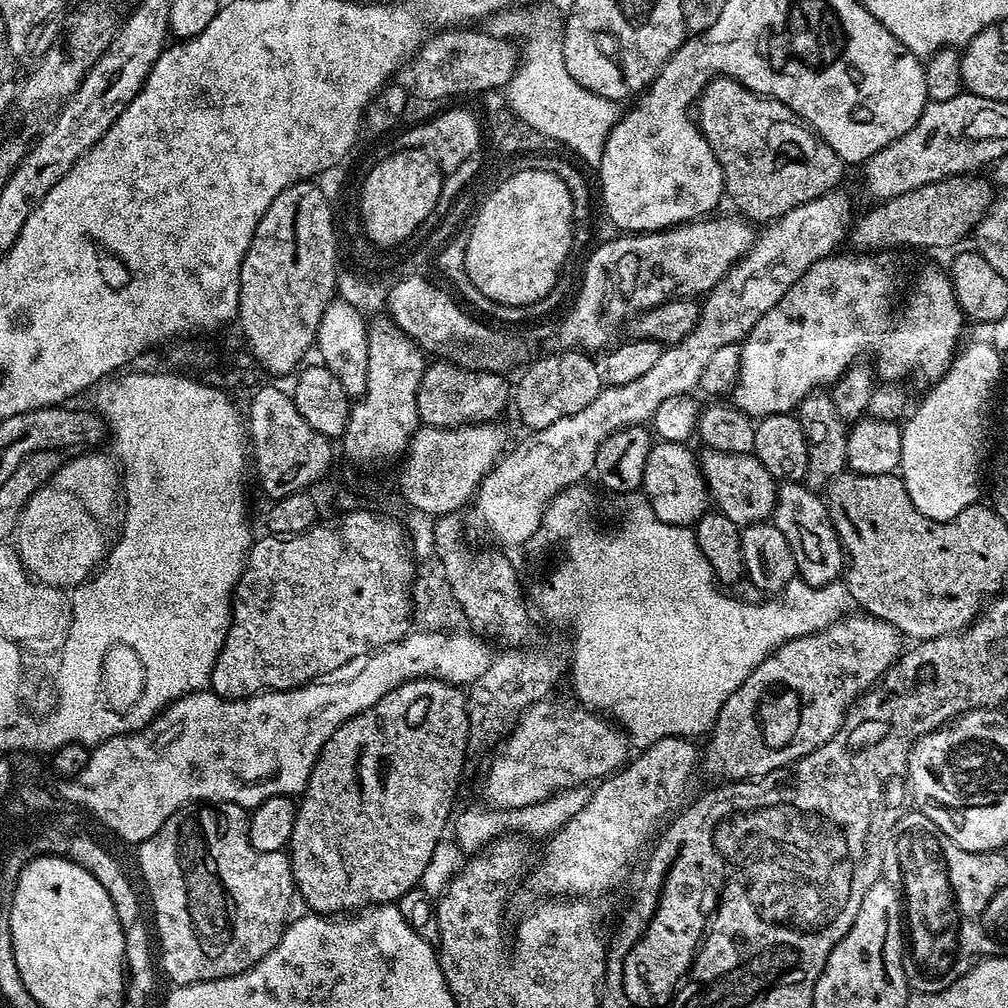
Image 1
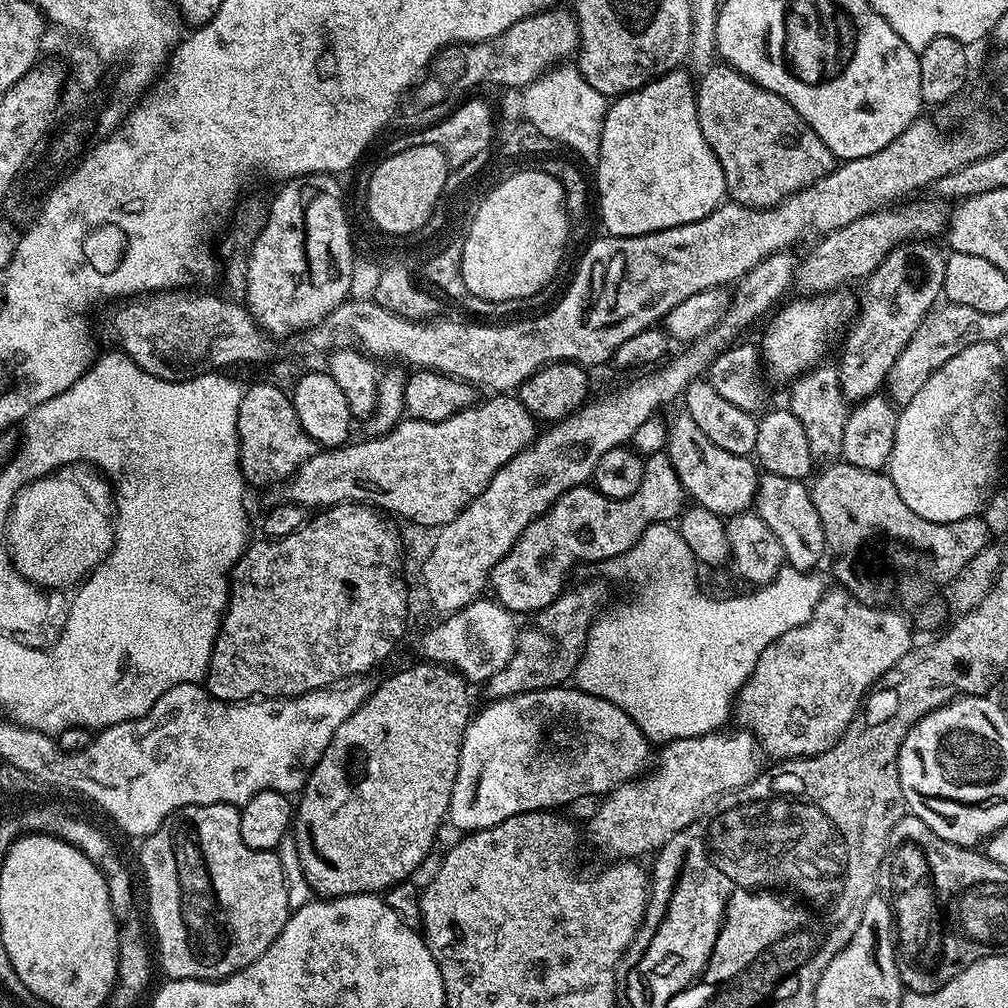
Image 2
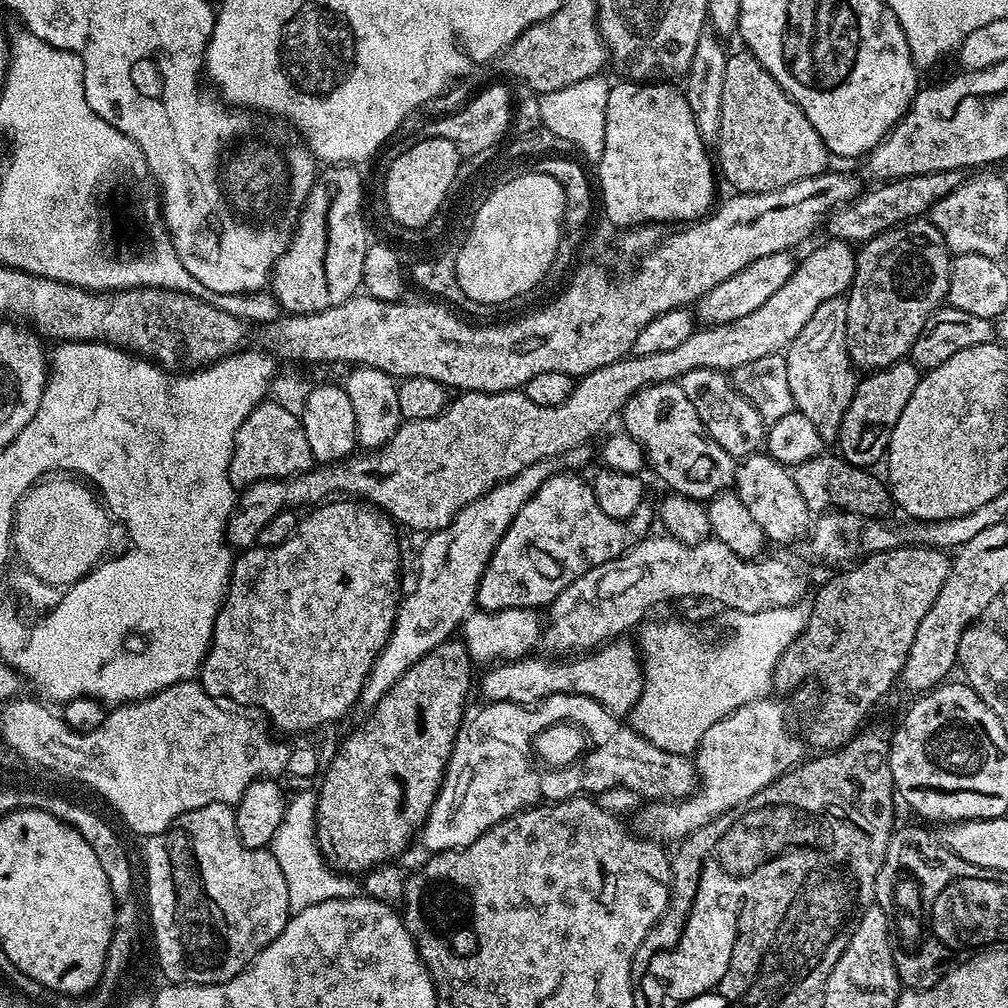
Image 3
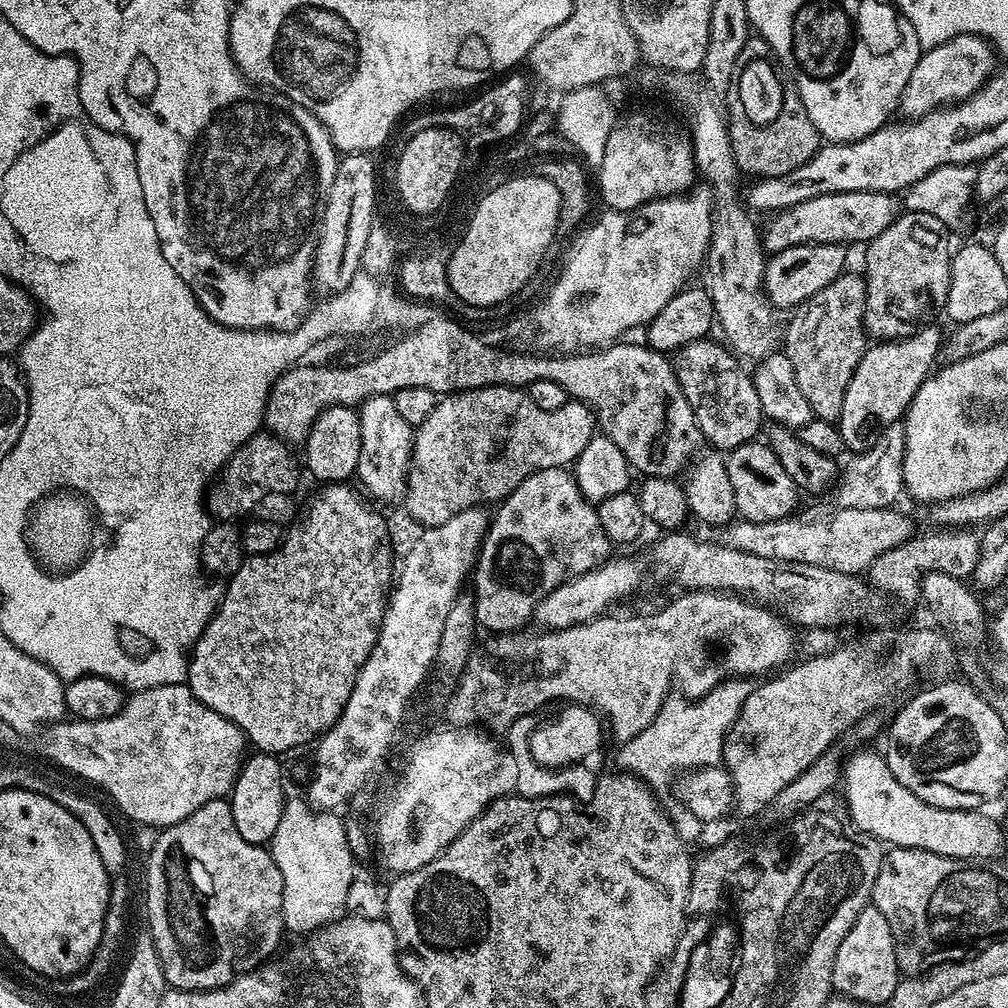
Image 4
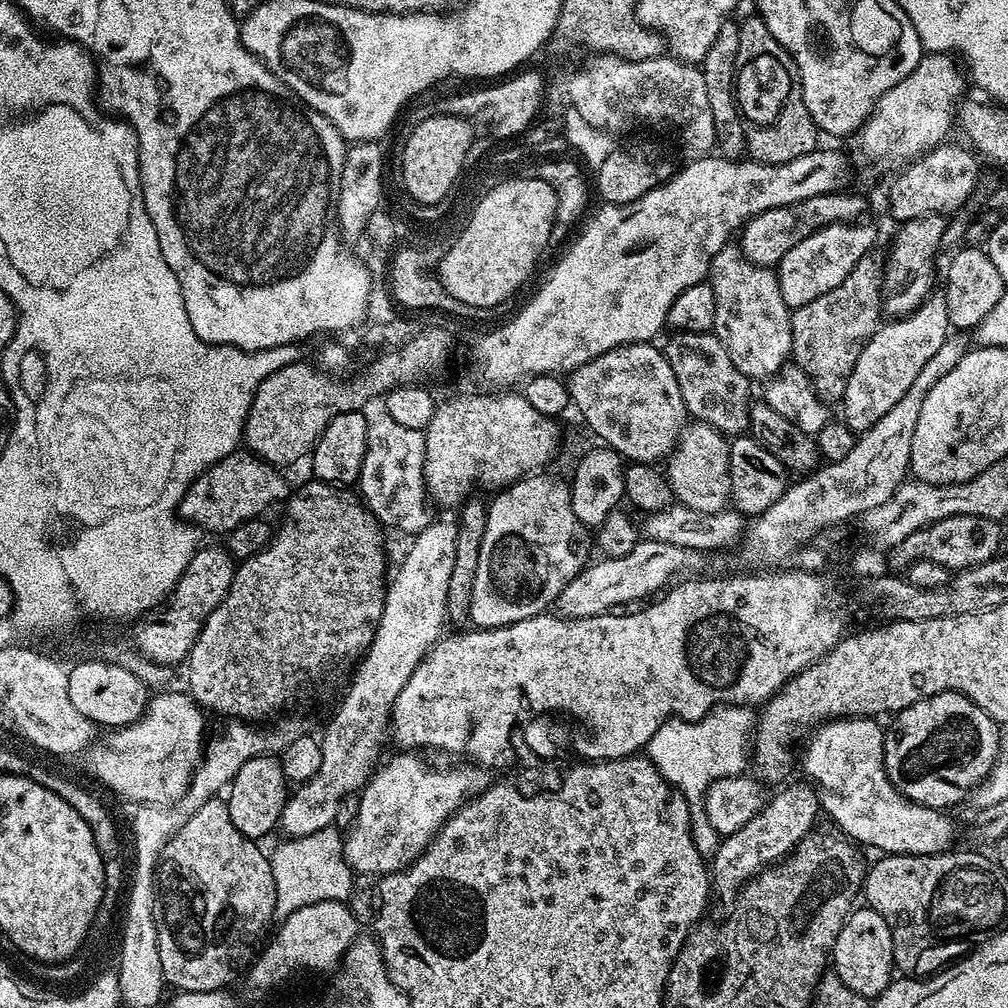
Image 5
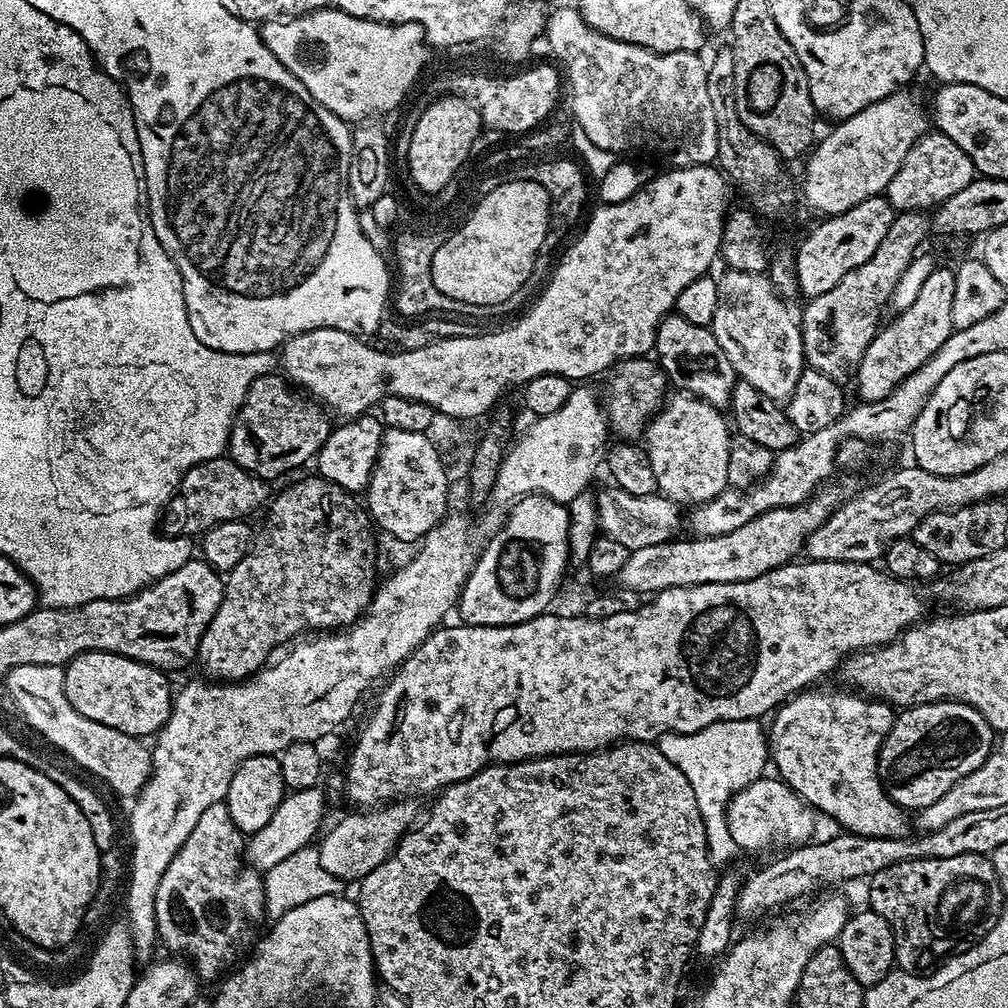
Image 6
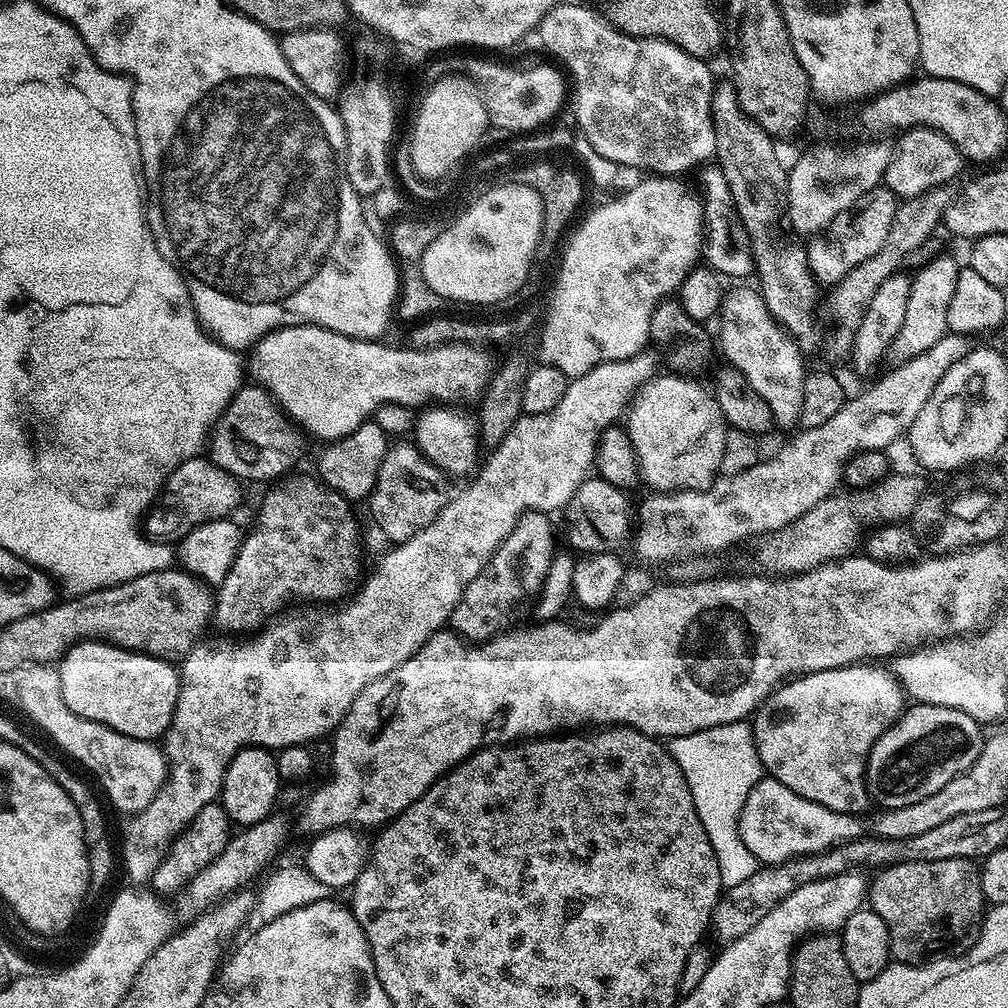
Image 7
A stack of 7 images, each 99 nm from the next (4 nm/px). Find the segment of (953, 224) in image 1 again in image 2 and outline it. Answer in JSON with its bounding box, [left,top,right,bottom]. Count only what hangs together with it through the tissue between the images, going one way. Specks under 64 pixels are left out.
[795,198,950,294]

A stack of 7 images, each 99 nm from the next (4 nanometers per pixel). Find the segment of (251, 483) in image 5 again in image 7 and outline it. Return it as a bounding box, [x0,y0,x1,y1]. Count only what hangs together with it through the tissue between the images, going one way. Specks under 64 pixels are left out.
[143,456,241,542]

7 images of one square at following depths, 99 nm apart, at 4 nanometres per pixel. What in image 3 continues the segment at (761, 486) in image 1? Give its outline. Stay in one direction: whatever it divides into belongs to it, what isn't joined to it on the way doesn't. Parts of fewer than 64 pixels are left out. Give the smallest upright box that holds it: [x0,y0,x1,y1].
[623,383,737,502]

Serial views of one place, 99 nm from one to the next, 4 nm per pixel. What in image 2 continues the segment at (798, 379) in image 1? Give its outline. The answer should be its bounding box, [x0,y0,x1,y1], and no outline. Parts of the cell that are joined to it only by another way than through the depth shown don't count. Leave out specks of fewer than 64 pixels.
[758,290,858,382]

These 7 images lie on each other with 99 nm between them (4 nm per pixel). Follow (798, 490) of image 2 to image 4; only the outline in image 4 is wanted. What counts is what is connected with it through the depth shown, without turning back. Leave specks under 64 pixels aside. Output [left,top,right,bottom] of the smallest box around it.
[726,442,798,522]

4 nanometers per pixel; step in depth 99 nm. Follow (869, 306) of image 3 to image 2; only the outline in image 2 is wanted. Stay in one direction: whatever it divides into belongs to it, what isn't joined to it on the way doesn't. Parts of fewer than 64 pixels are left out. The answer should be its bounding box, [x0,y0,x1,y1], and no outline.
[834,242,945,402]

